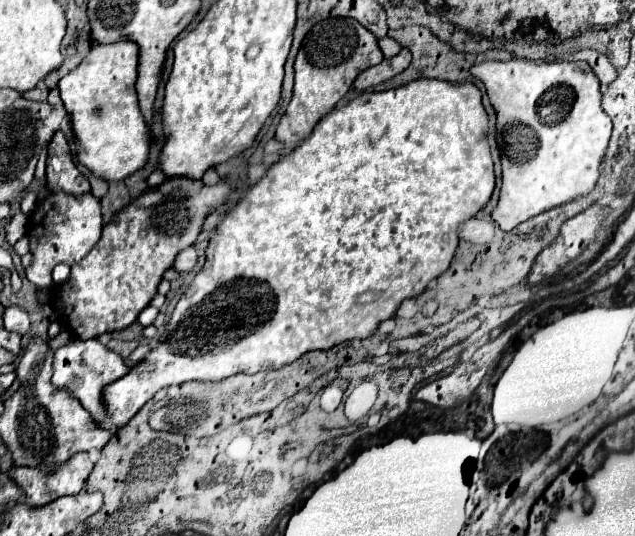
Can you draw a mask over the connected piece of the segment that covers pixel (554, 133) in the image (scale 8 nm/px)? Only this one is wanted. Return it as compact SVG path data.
M483 61L471 67L471 75L483 81L497 111L503 185L499 205L491 215L503 231L595 189L611 137L611 119L601 107L599 79L587 63Z

